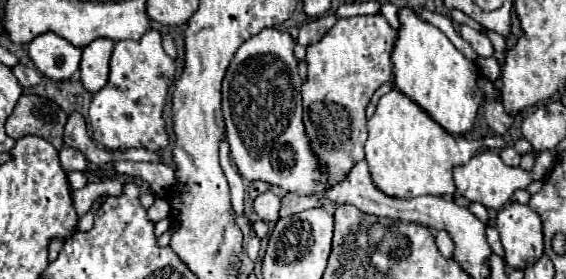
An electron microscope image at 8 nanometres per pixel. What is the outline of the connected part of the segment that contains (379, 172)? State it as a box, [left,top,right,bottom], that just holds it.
[365,89,506,197]

